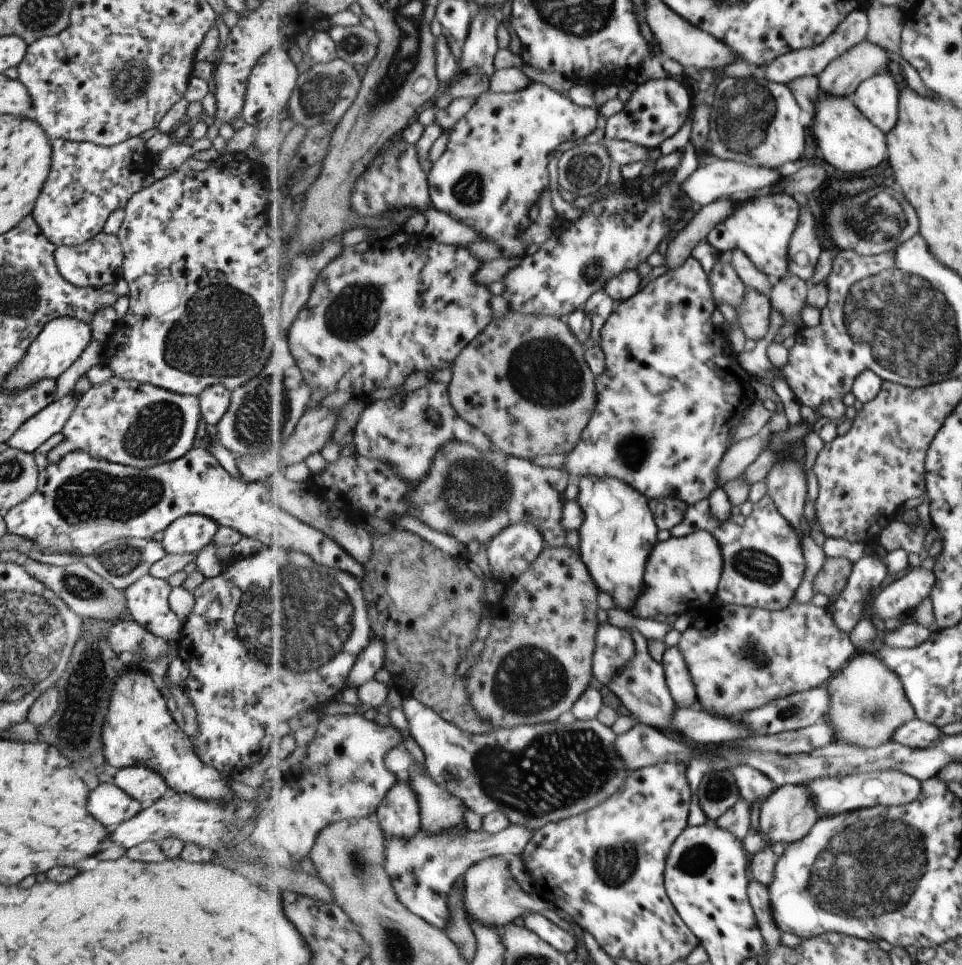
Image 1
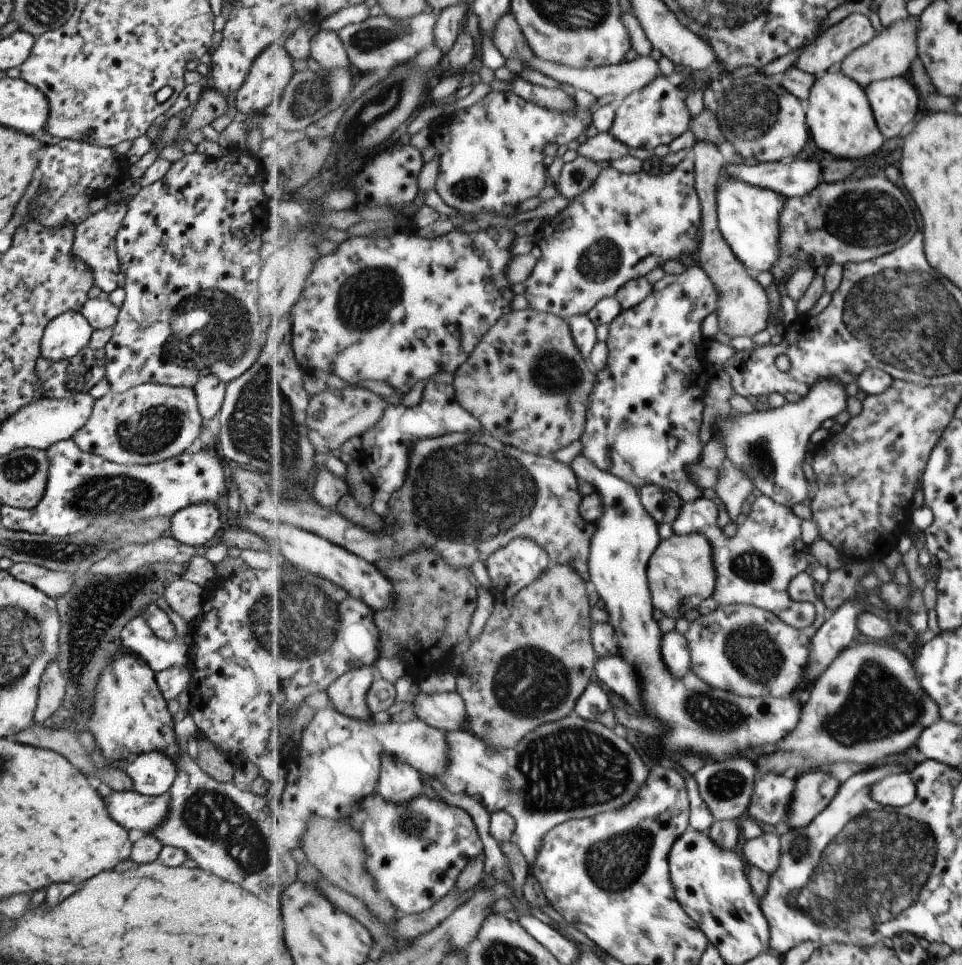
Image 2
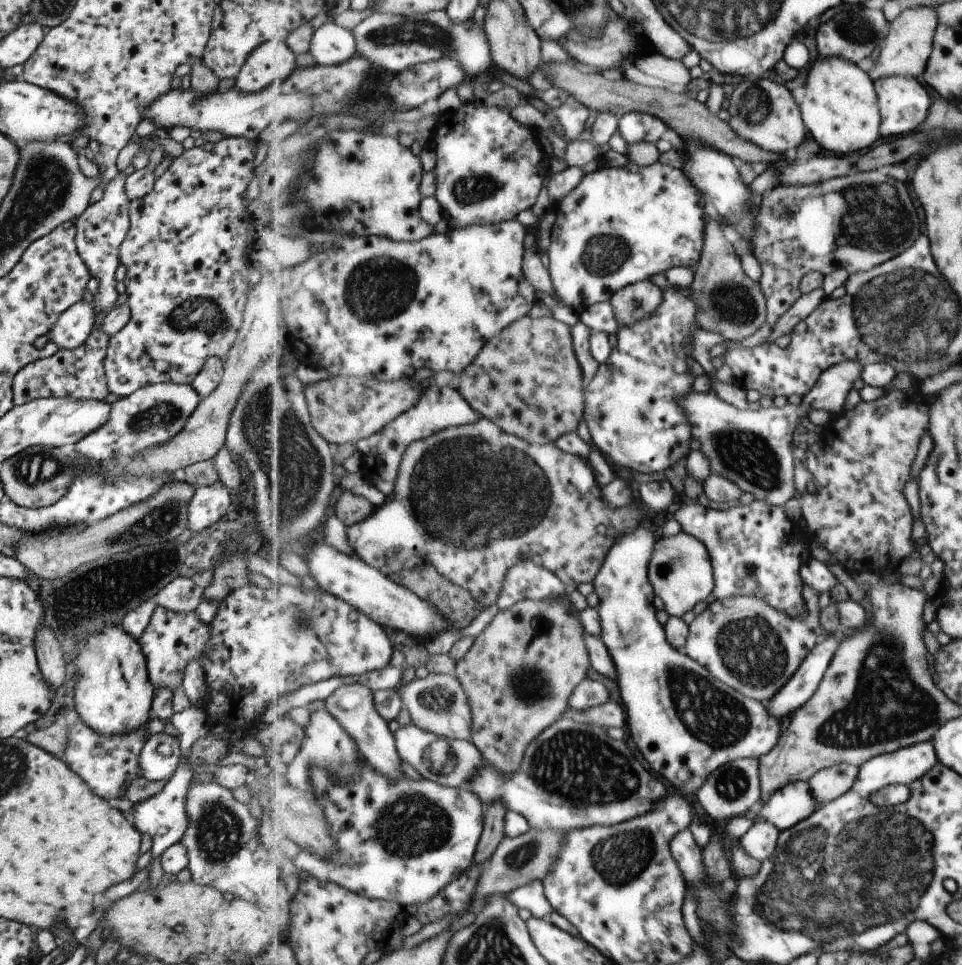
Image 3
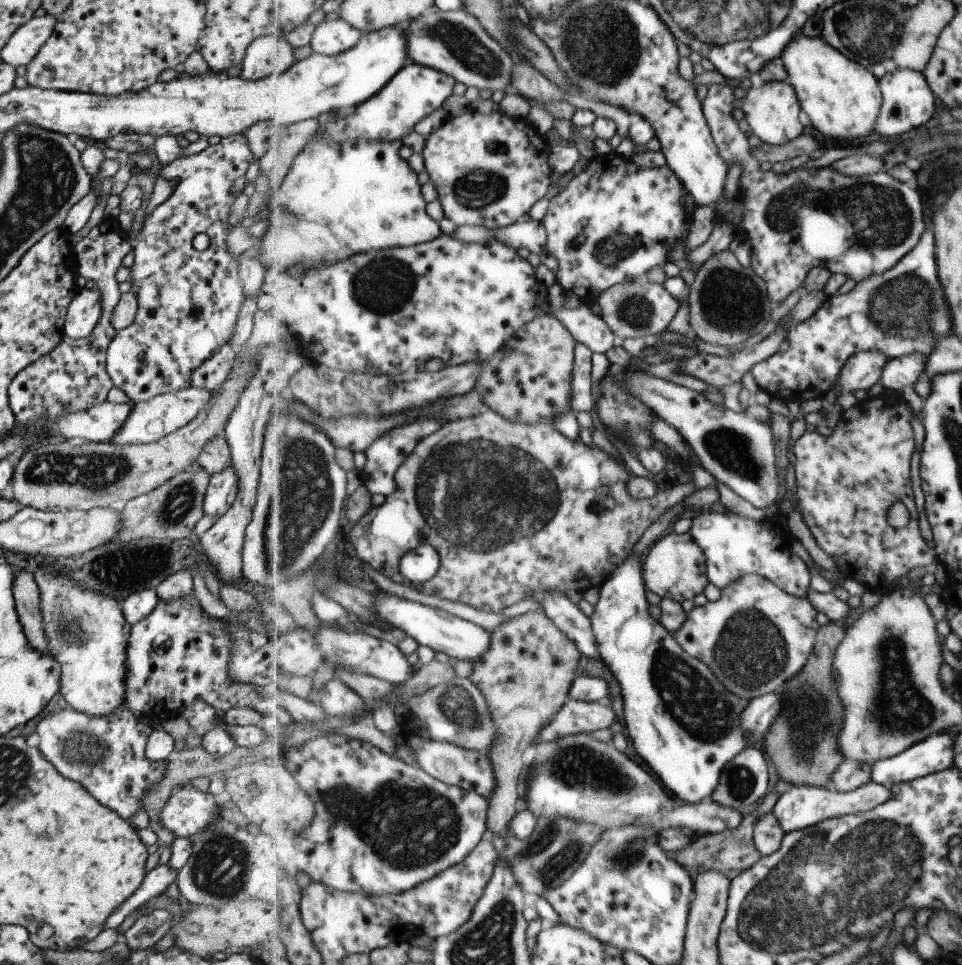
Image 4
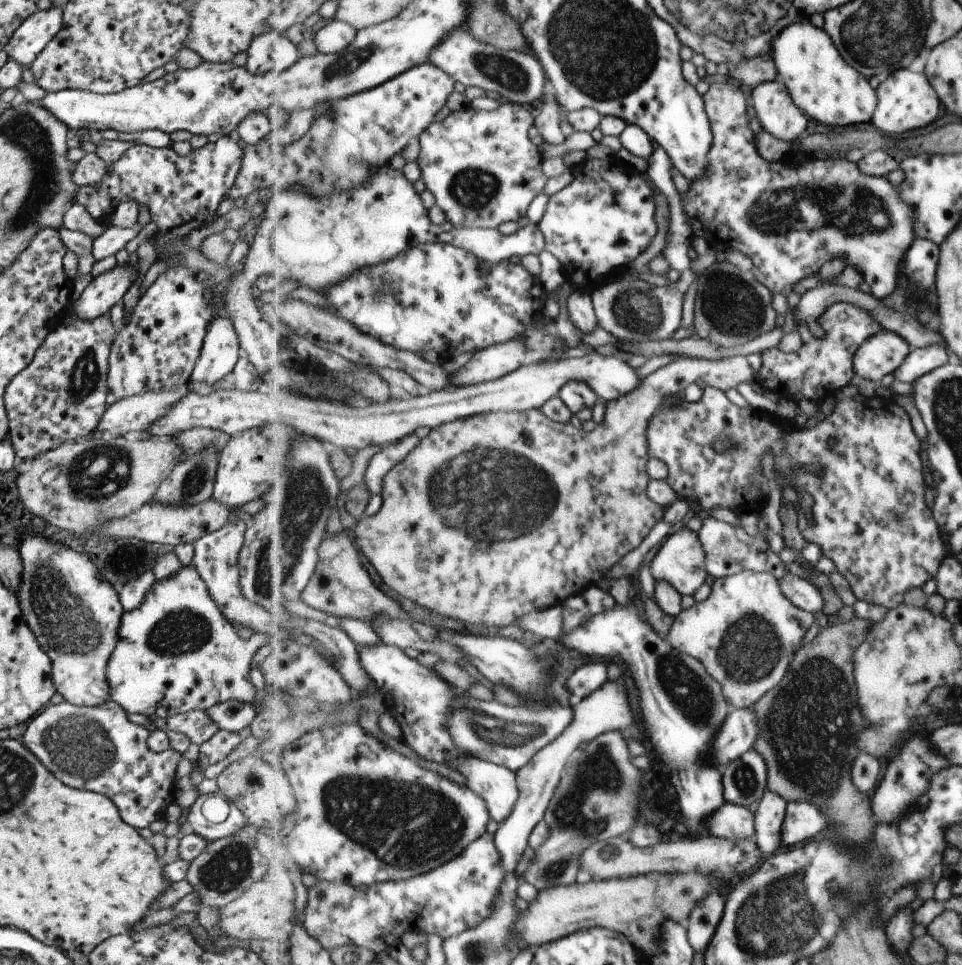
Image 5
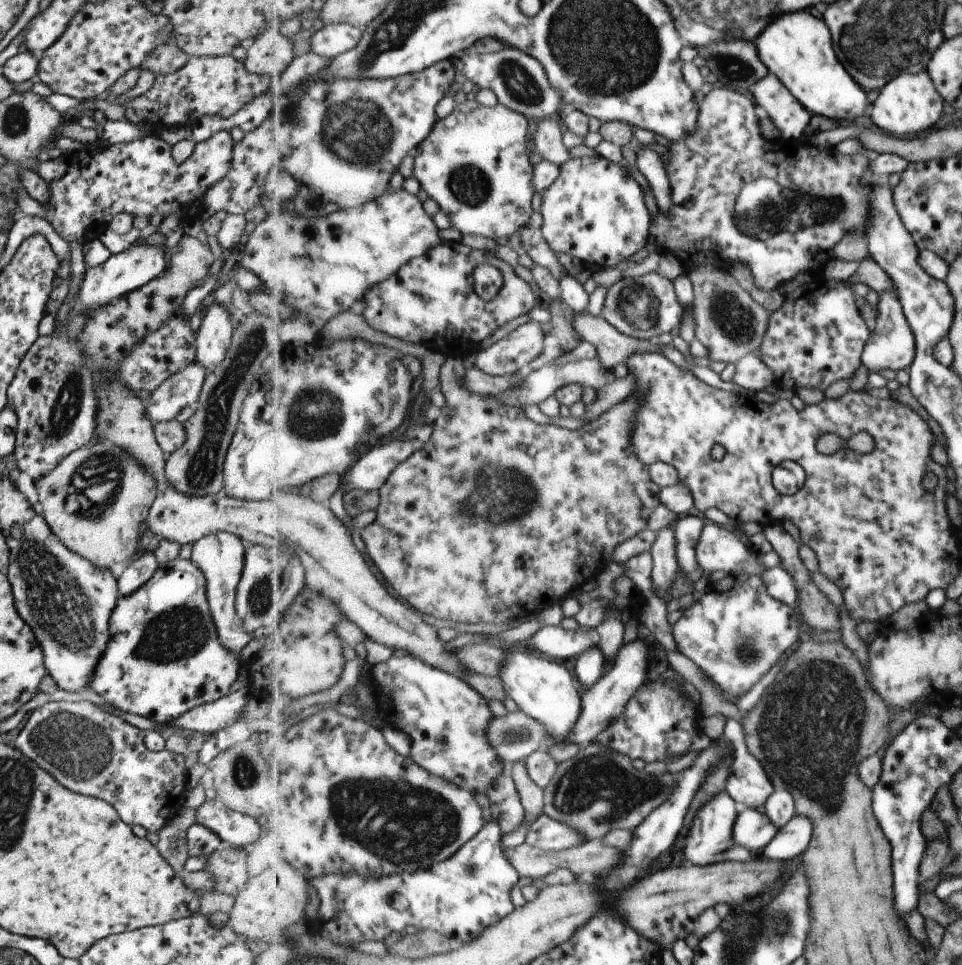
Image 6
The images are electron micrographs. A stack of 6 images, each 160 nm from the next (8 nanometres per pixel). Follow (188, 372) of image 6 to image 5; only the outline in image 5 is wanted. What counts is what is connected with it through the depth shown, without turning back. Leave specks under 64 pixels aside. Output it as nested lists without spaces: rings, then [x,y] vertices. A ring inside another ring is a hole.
[[[188,380],[176,389],[147,391],[123,397],[104,410],[95,433],[103,432],[116,437],[131,430],[145,431],[193,389],[193,384]]]

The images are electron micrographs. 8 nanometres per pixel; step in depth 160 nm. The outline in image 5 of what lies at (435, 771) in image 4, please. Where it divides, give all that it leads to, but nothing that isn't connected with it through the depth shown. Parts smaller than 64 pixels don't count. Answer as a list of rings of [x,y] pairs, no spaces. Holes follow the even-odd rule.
[[[465,756],[459,761],[456,761],[457,770],[447,770],[444,765],[445,772],[459,778],[460,781],[471,787],[483,800],[486,802],[487,808],[490,811],[491,818],[501,824],[505,822],[511,813],[514,811],[516,802],[520,797],[518,780],[516,772],[510,768],[495,764],[491,761],[480,759],[479,757]]]

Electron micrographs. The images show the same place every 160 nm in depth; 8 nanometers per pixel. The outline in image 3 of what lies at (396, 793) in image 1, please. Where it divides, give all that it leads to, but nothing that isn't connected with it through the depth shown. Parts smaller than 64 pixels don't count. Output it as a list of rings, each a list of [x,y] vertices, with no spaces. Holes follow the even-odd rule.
[[[345,684],[332,692],[325,700],[326,710],[341,722],[341,726],[355,738],[362,757],[373,770],[389,776],[393,782],[403,778],[399,752],[395,748],[393,732],[389,732],[387,720],[379,714],[374,702],[374,693],[365,684]]]

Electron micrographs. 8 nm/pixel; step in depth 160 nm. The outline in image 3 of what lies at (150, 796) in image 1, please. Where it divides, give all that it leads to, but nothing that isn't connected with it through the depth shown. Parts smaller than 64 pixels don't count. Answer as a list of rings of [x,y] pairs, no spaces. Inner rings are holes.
[[[165,732],[147,735],[137,762],[143,780],[167,781],[179,765],[178,738],[171,737]]]

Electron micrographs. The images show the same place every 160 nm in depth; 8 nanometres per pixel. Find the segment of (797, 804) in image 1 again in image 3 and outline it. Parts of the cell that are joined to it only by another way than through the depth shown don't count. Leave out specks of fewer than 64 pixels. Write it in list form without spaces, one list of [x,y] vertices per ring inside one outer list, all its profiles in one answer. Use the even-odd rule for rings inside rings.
[[[846,763],[822,769],[809,780],[815,800],[823,805],[844,796],[853,788],[859,772],[859,767]]]

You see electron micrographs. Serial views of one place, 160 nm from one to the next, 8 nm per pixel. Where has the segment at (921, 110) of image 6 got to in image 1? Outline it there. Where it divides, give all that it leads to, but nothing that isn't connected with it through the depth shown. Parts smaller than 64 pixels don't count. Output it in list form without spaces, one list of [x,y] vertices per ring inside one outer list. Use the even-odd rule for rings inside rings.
[[[885,70],[862,82],[852,98],[859,110],[887,135],[899,120],[901,96],[895,77]]]

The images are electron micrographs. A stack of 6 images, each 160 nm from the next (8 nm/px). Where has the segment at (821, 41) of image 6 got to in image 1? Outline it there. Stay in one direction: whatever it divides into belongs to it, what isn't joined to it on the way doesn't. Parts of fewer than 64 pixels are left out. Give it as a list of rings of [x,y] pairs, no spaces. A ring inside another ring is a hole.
[[[820,90],[816,100],[813,137],[821,158],[849,174],[867,172],[877,168],[883,160],[889,160],[887,135],[859,110],[852,97],[828,95]]]

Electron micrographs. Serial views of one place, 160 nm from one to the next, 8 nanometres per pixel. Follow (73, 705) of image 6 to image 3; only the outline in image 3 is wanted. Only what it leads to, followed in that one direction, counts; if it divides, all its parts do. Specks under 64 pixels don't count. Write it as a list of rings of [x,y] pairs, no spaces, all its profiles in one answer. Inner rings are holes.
[[[78,721],[67,726],[67,742],[65,742],[65,765],[74,774],[77,774],[98,798],[103,798],[115,807],[115,800],[124,798],[125,786],[141,777],[141,770],[137,766],[139,752],[146,741],[146,730],[133,730],[127,734],[115,734],[115,736],[101,736],[87,728],[83,722]]]

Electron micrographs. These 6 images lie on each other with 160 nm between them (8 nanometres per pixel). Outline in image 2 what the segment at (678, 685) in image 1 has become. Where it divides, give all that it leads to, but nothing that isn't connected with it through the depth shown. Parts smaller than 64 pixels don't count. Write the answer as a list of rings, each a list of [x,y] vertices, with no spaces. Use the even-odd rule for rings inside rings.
[[[672,630],[663,639],[662,655],[674,675],[681,678],[692,668],[690,648],[685,634]]]

